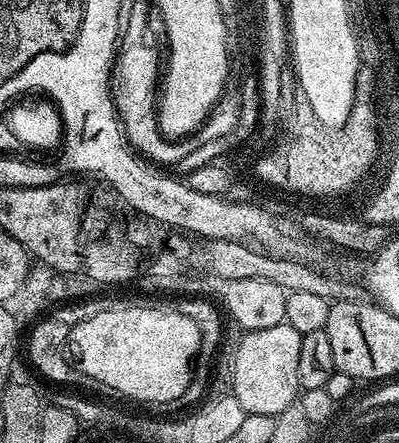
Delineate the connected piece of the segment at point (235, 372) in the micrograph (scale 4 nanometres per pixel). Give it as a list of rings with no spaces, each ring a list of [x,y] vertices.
[[[287,322],[273,328],[248,330],[242,335],[235,350],[235,363],[229,366],[232,374],[230,393],[241,400],[247,414],[277,415],[285,408],[296,405],[301,393],[297,380],[297,356],[301,356],[303,335]]]

